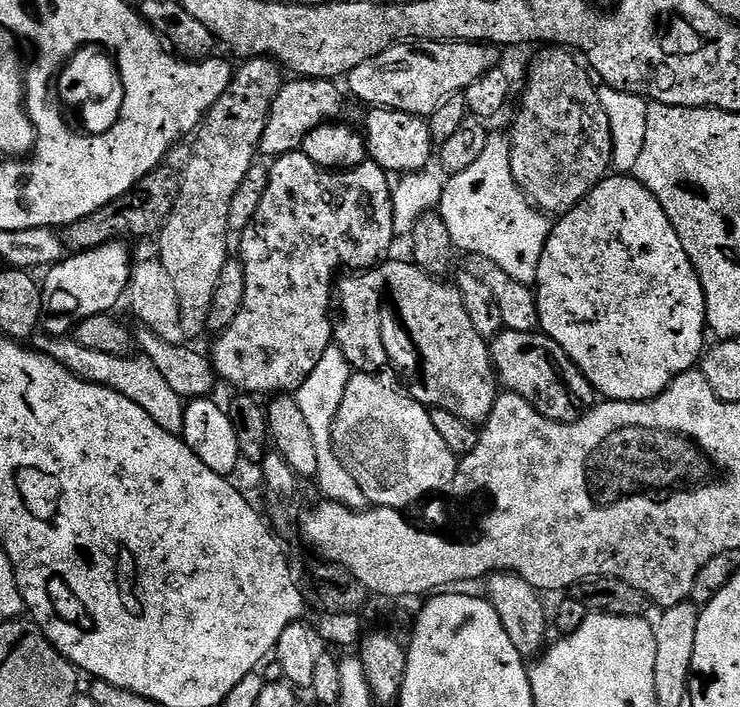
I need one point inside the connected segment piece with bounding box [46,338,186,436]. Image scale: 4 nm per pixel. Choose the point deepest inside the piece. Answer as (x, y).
(135, 377)

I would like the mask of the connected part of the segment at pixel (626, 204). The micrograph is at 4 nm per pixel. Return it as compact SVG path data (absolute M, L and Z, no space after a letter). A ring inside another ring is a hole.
M612 174L601 180L598 187L587 196L582 203L571 212L561 215L560 220L555 221L554 227L549 231L548 240L544 243L542 258L538 262L538 278L534 285L536 293L536 309L540 315L538 325L539 331L558 342L562 350L580 367L582 374L592 383L601 397L608 400L634 400L643 402L654 400L661 392L665 392L668 385L681 376L683 372L691 372L697 367L702 353L705 351L704 332L708 322L708 311L706 310L706 298L702 290L702 282L686 254L682 250L682 238L678 238L678 230L670 226L670 218L666 218L666 210L646 190L646 186L639 180L628 174Z

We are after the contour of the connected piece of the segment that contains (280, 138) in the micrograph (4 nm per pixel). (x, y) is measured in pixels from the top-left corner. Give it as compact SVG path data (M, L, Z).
M292 78L281 86L278 98L274 98L272 109L268 114L266 128L260 138L259 151L263 155L265 152L268 158L301 151L304 140L315 128L343 117L340 115L344 112L344 100L334 85L332 80Z

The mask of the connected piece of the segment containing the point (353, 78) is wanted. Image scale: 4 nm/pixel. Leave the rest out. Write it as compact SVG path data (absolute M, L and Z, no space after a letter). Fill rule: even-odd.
M405 42L362 62L362 66L347 73L346 81L367 106L427 118L449 96L463 93L482 74L497 67L496 52L495 47L471 42Z

